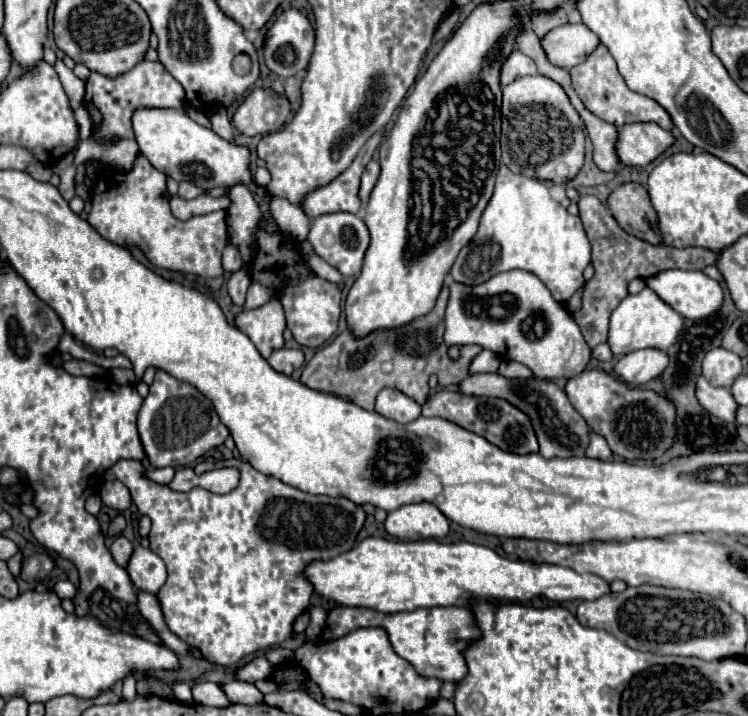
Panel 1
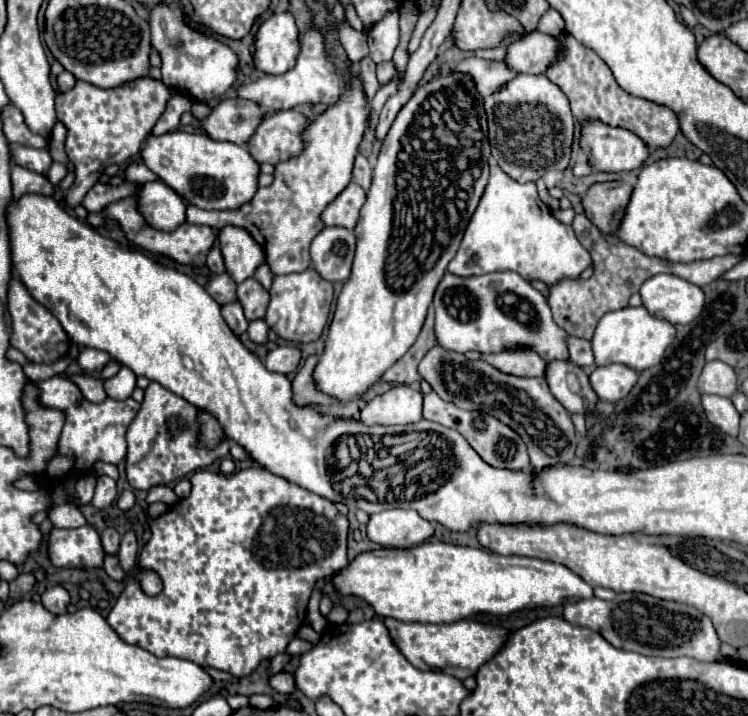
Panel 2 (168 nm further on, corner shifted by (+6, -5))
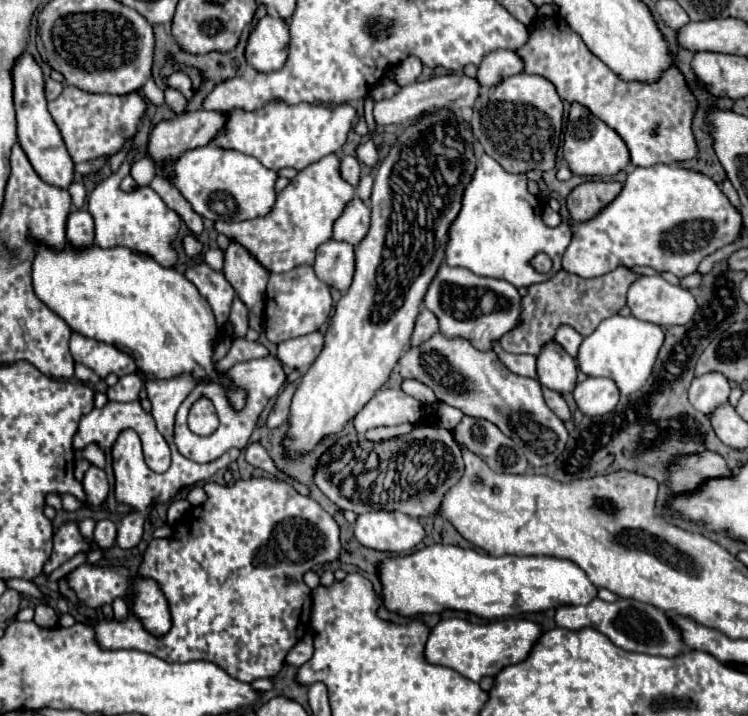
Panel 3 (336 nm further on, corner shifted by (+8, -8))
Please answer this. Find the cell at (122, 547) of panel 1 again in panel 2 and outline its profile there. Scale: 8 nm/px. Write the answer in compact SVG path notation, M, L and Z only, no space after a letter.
M105 527L103 529L103 533L101 533L101 543L103 543L103 549L107 551L107 553L117 553L117 549L119 549L119 541L121 541L121 535L113 529L113 527Z

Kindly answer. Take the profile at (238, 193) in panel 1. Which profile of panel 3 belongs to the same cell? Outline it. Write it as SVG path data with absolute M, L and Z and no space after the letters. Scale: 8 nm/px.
M231 242L225 250L223 274L247 308L253 314L263 316L269 272L259 264L259 260L255 260L255 256L251 256L251 252L247 252L241 244Z

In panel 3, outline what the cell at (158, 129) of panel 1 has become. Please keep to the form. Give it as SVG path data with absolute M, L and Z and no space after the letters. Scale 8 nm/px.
M207 144L203 148L193 148L177 156L175 160L157 160L155 162L157 176L169 180L183 198L193 206L193 210L209 220L225 220L225 222L241 222L247 218L265 216L271 212L275 204L275 178L277 174L265 168L253 156L219 148L215 144Z

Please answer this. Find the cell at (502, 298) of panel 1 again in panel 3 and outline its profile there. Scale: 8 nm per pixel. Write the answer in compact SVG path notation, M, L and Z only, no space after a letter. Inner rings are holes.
M443 264L439 268L435 280L431 282L427 296L425 296L425 306L437 316L439 332L443 332L443 336L447 336L451 340L463 338L463 340L471 342L475 348L479 348L481 352L493 350L493 342L497 342L503 334L511 332L511 328L521 326L519 324L521 294L511 282L499 280L499 278L481 278L481 276L473 274L471 270L451 268L447 264ZM487 292L495 292L497 304L489 314L483 314L479 302Z

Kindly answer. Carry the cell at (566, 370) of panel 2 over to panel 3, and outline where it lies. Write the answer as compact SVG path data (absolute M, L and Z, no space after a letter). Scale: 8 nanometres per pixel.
M549 342L537 356L537 378L545 388L559 394L573 392L577 384L577 364L559 344Z

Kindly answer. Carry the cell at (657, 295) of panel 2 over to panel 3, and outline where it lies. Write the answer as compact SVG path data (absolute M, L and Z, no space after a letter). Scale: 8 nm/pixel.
M641 276L635 280L627 292L627 306L631 308L631 314L639 320L653 322L659 326L671 326L671 324L687 324L697 312L697 302L693 294L681 286L669 284L661 276Z

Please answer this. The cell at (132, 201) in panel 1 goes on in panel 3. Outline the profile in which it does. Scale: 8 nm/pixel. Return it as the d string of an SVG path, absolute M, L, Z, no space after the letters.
M187 234L183 238L183 250L185 250L187 256L191 256L191 258L197 256L201 252L201 248L203 248L203 244L201 244L201 240L195 234Z

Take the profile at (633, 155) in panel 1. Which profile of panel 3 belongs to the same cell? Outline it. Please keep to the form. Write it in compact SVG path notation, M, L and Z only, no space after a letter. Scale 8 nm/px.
M571 104L565 128L563 156L569 162L571 172L579 176L613 176L631 164L629 148L623 138L581 104Z

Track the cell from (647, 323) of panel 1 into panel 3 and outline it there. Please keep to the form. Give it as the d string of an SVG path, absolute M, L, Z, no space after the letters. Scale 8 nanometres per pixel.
M611 316L605 318L593 334L583 338L579 348L579 368L587 376L607 376L615 380L621 394L637 392L651 376L659 348L663 346L663 330L657 324L643 322L635 316Z

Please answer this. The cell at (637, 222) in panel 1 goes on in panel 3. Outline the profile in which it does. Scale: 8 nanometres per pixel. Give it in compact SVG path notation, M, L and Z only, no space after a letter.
M583 182L567 196L567 208L573 222L587 222L595 218L621 192L619 182Z

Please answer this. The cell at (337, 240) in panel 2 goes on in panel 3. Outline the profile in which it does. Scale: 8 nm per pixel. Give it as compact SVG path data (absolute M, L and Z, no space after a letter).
M335 238L327 240L317 248L317 258L313 268L319 280L323 280L327 286L347 292L355 272L353 246L347 242L339 242Z

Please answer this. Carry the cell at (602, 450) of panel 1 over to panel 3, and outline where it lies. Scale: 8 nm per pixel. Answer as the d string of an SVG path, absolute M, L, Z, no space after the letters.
M543 388L543 396L545 396L547 406L549 406L561 420L565 420L565 422L571 422L571 420L573 420L573 418L571 418L571 410L569 410L569 406L567 406L567 402L563 400L561 394L557 394L557 392L549 390L549 388Z

